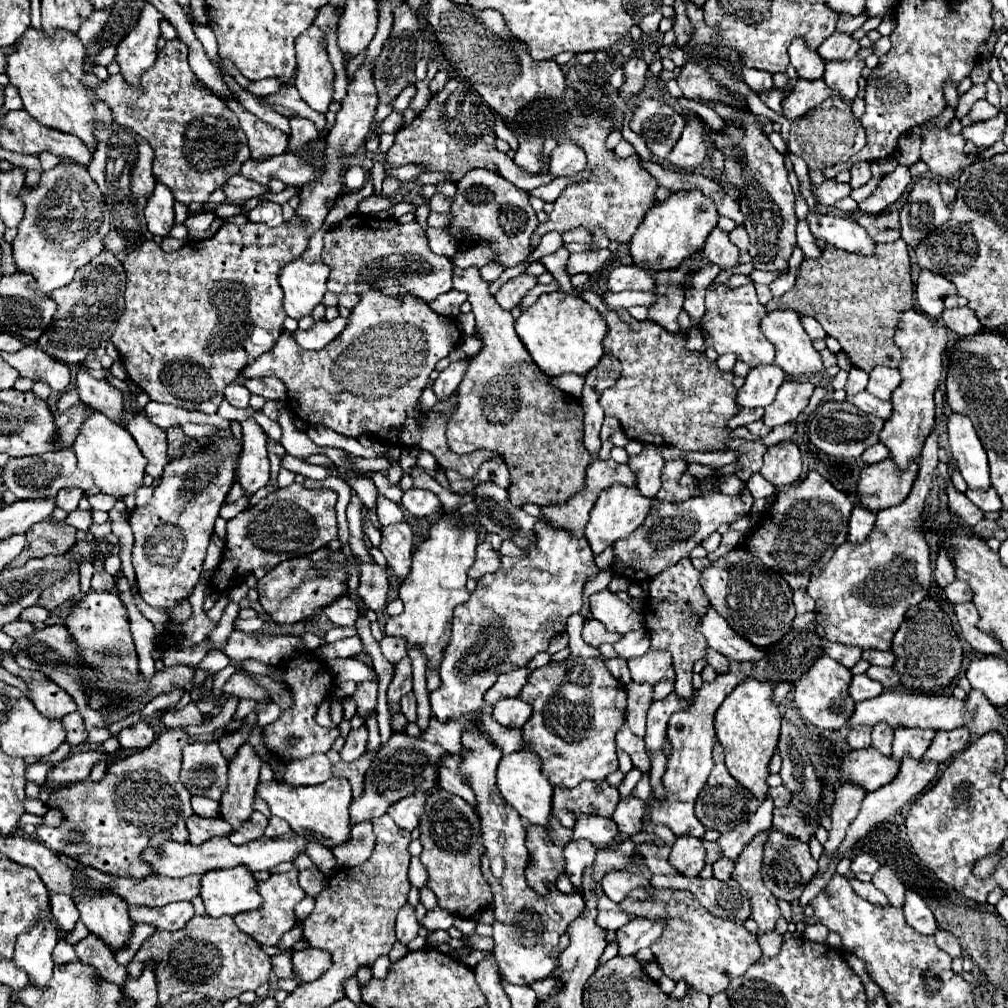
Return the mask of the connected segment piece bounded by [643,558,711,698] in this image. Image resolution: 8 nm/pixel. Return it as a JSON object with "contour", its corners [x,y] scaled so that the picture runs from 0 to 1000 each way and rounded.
{"contour":[[[678,554],[674,560],[658,565],[644,577],[644,593],[638,603],[640,623],[644,627],[648,645],[666,647],[668,663],[672,669],[670,688],[676,692],[684,692],[688,688],[688,659],[701,649],[701,637],[697,635],[697,629],[691,627],[691,617],[701,609],[703,603],[705,599],[695,581],[695,567],[689,565],[684,554]]]}

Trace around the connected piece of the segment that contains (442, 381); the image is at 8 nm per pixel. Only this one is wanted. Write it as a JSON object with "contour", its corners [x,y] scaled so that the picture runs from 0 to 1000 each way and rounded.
{"contour":[[[463,355],[453,357],[453,359],[447,359],[447,361],[436,371],[436,375],[432,377],[432,383],[430,383],[432,391],[434,391],[434,393],[445,393],[445,391],[449,391],[449,389],[453,387],[455,379],[459,377],[461,369],[463,369],[463,363],[465,363],[465,357],[463,357]]]}

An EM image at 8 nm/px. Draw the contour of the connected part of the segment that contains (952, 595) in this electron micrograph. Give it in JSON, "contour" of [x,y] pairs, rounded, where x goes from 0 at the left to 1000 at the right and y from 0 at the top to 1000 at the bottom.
{"contour":[[[945,575],[939,583],[938,583],[938,591],[941,597],[951,599],[951,597],[961,597],[963,595],[963,583],[959,583],[959,579],[955,579],[953,575]]]}

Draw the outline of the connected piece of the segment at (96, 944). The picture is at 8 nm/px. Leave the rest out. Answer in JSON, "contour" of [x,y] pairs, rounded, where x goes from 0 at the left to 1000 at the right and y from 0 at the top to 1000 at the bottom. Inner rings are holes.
{"contour":[[[88,927],[86,931],[78,933],[74,937],[74,944],[80,950],[80,954],[90,956],[102,972],[116,976],[118,982],[124,980],[124,972],[126,972],[126,960],[116,956],[112,944],[106,940],[106,937],[102,937],[102,933],[98,933],[98,929]]]}

